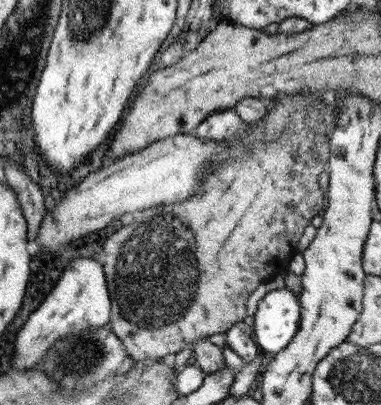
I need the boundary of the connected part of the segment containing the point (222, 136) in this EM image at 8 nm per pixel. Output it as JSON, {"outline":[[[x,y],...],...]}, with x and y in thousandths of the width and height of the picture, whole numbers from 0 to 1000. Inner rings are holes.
{"outline":[[[614,269],[554,277],[509,321],[517,341],[549,348],[604,346],[640,309]]]}

